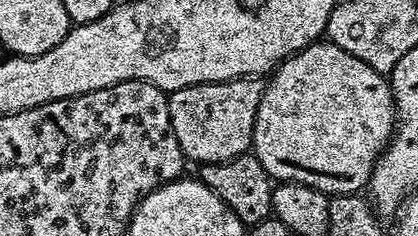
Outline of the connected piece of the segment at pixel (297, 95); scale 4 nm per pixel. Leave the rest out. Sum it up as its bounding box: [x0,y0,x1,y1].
[252,42,396,196]

